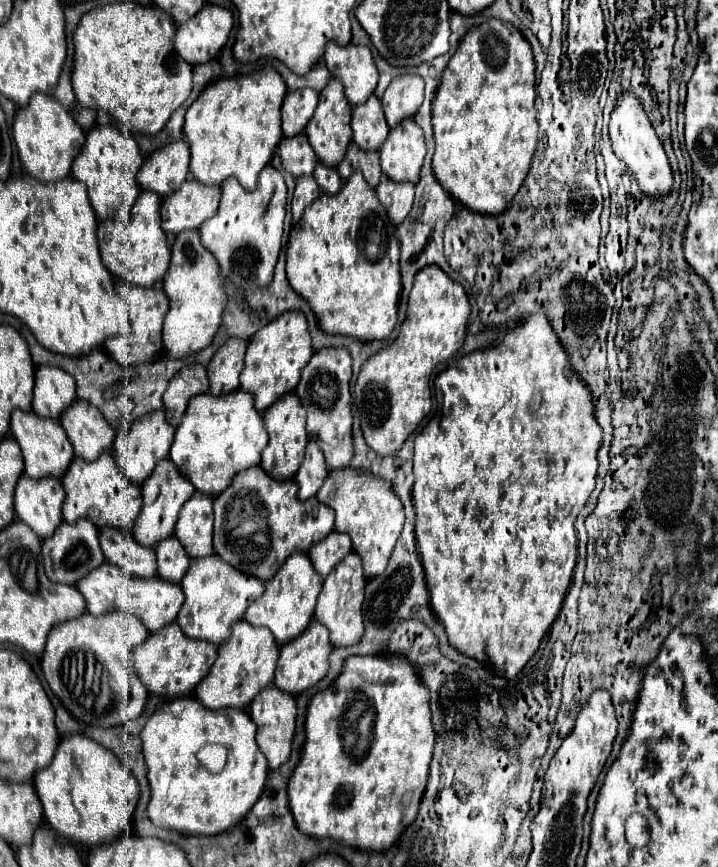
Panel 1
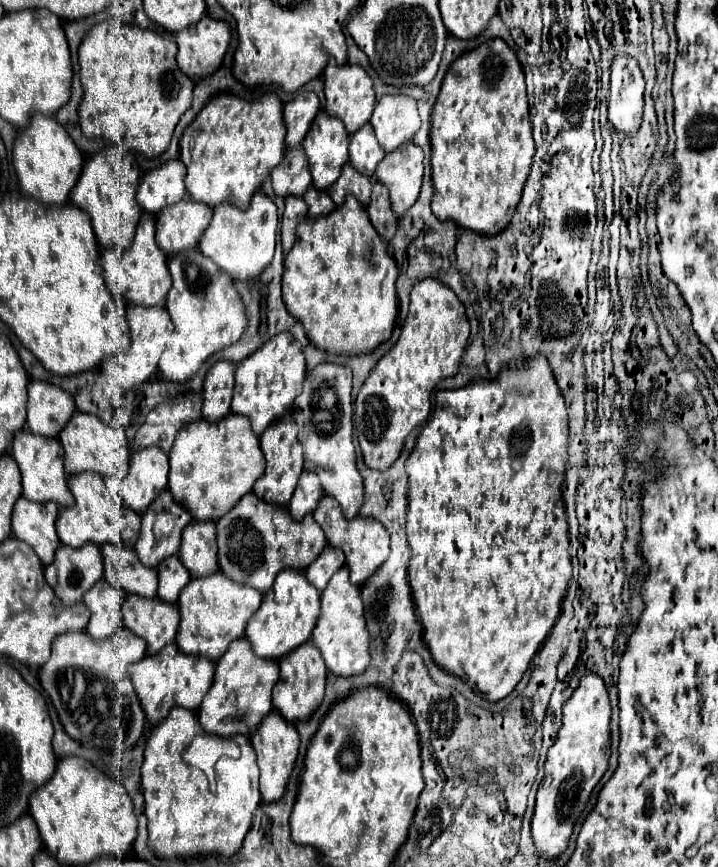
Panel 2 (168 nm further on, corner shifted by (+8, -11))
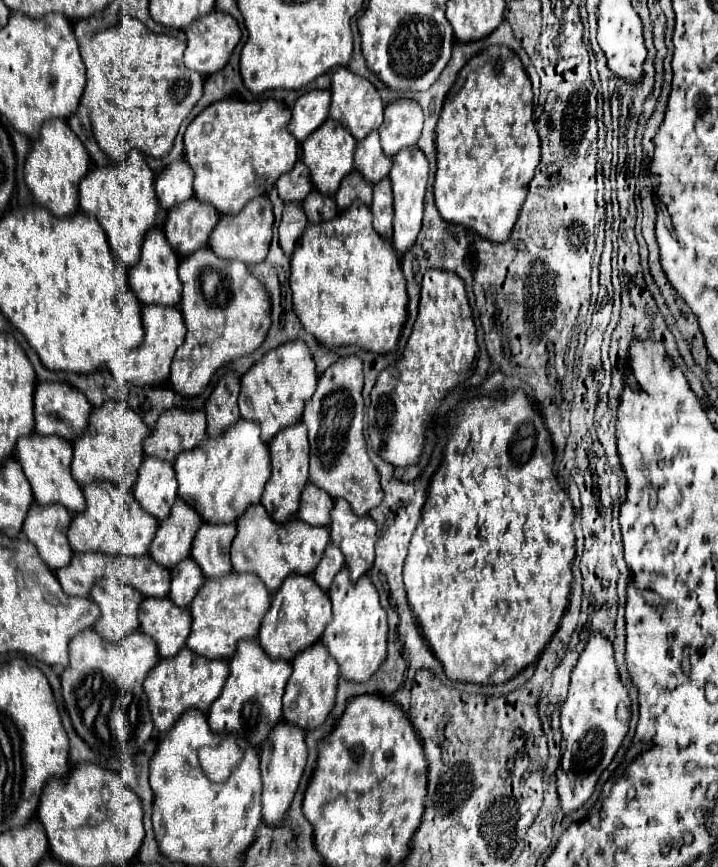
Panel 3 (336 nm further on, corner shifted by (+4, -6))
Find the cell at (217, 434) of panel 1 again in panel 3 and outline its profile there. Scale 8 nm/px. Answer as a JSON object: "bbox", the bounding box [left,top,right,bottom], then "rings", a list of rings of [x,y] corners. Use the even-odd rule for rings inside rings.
{"bbox":[173,420,271,522],"rings":[[[239,420],[217,436],[207,436],[193,450],[181,452],[173,462],[177,474],[177,496],[193,506],[205,522],[235,522],[249,504],[259,502],[263,486],[271,476],[269,448],[259,438],[259,424]]]}

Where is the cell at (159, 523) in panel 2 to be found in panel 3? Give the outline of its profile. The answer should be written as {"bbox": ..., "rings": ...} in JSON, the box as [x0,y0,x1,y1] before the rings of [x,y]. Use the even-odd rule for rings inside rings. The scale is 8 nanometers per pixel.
{"bbox":[149,498,203,568],"rings":[[[181,498],[175,500],[171,514],[159,522],[157,534],[149,546],[149,556],[165,568],[175,566],[189,556],[191,542],[203,524],[203,518]]]}

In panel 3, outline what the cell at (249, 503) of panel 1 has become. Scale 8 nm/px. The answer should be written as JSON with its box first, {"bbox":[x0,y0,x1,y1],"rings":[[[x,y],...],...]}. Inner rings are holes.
{"bbox":[229,504,329,594],"rings":[[[251,504],[235,524],[237,536],[229,550],[233,570],[259,574],[271,594],[279,590],[289,574],[313,574],[325,546],[329,544],[327,526],[309,526],[299,518],[289,518],[287,522],[277,524],[261,504]]]}

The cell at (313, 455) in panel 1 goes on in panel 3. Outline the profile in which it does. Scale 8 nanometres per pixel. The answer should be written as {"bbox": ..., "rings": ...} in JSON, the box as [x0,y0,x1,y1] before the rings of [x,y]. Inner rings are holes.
{"bbox":[297,482,333,526],"rings":[[[309,482],[301,492],[297,516],[311,526],[323,526],[323,524],[327,526],[331,506],[333,506],[333,498],[325,494],[325,490],[319,490],[315,484]]]}

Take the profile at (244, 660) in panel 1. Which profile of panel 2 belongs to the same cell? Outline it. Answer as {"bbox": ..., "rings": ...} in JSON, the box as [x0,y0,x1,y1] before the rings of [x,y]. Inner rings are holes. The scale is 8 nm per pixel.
{"bbox":[197,639,279,737],"rings":[[[237,639],[225,651],[225,655],[215,665],[215,679],[207,691],[197,715],[199,723],[207,733],[221,737],[245,735],[251,737],[261,719],[271,713],[271,689],[279,681],[279,663],[273,659],[263,659],[253,653],[247,639]]]}

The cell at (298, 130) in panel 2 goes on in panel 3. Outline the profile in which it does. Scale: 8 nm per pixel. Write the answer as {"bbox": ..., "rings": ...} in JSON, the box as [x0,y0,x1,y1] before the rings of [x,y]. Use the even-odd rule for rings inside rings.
{"bbox":[289,90,329,142],"rings":[[[309,90],[301,94],[291,110],[291,122],[289,132],[297,138],[297,142],[303,142],[313,130],[317,130],[327,118],[329,118],[329,90]]]}

